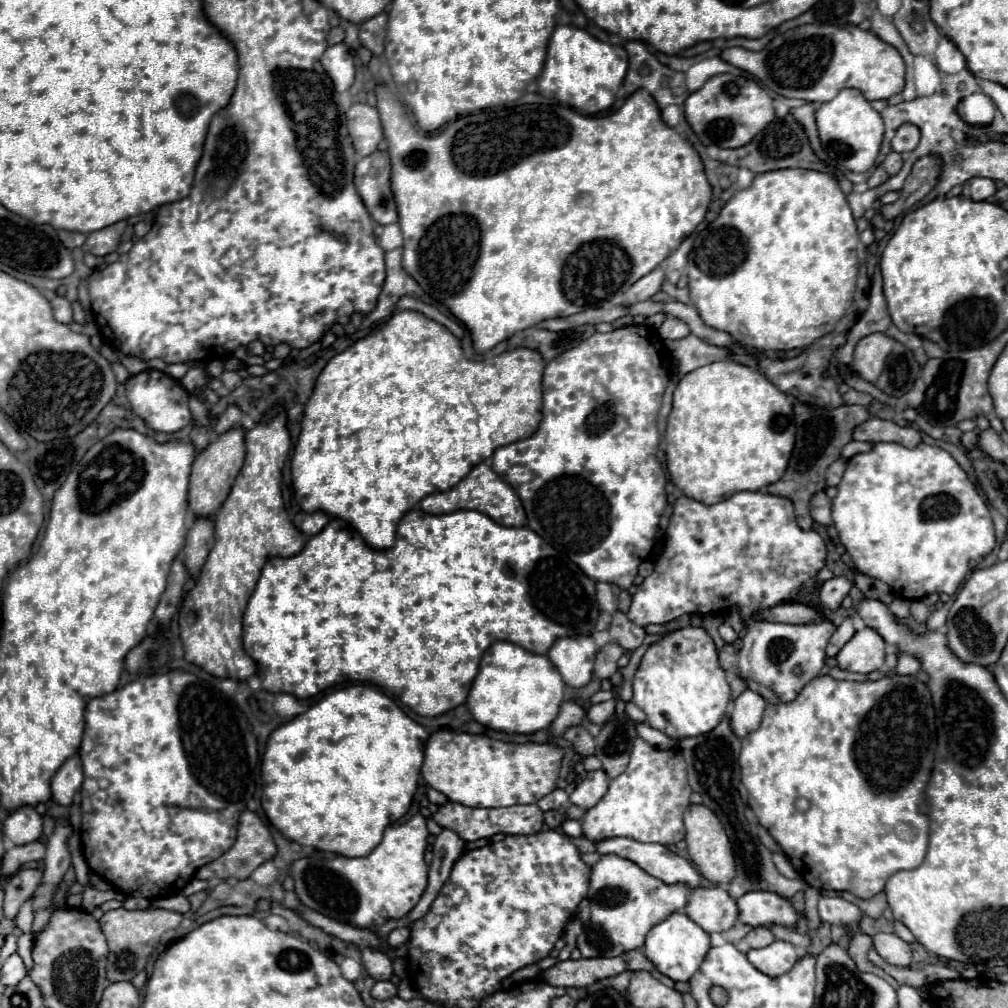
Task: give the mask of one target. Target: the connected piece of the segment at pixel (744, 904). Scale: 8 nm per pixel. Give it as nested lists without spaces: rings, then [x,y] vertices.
[[[748,892],[736,900],[738,922],[748,926],[784,924],[796,926],[798,916],[790,900],[776,896],[774,892]]]

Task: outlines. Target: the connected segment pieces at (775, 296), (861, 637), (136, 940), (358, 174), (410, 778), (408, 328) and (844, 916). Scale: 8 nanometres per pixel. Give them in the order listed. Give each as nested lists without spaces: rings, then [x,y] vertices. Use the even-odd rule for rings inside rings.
[[[784,168],[784,170],[772,170],[772,172],[762,172],[756,174],[752,184],[740,192],[736,192],[726,206],[720,210],[718,218],[708,224],[706,230],[702,230],[696,240],[694,248],[688,256],[688,290],[690,290],[690,300],[700,312],[700,318],[704,324],[724,330],[732,334],[740,344],[750,346],[754,350],[766,350],[766,352],[780,352],[780,350],[792,350],[792,348],[806,348],[814,340],[822,338],[828,332],[834,332],[838,320],[846,314],[854,290],[856,290],[856,276],[858,276],[858,254],[856,246],[860,242],[860,234],[856,230],[856,222],[852,218],[852,210],[848,206],[846,194],[840,190],[838,182],[834,176],[826,172],[816,172],[816,170],[802,170],[802,168]]]
[[[864,628],[856,632],[852,640],[848,640],[846,646],[838,652],[838,668],[870,674],[884,664],[884,648],[886,644],[882,636],[872,628]]]
[[[118,908],[118,910],[104,912],[104,916],[100,918],[100,926],[102,926],[102,932],[106,934],[108,948],[110,948],[108,964],[106,964],[108,980],[110,982],[132,980],[146,966],[146,958],[158,944],[160,936],[166,930],[176,928],[180,922],[182,922],[182,914],[172,912],[172,910],[162,910],[162,908],[146,908],[146,910]],[[150,944],[152,944],[152,948],[150,948]]]
[[[382,150],[362,158],[354,168],[354,186],[372,220],[382,226],[398,222],[398,210],[390,188],[390,172],[390,156]]]
[[[354,684],[354,686],[348,686],[348,688],[334,690],[334,692],[326,694],[322,700],[318,700],[314,706],[310,706],[304,714],[300,714],[294,720],[282,724],[280,728],[276,728],[270,734],[268,744],[266,744],[266,752],[264,752],[264,758],[262,758],[262,782],[264,782],[262,808],[268,816],[268,820],[272,822],[272,826],[276,826],[288,840],[294,840],[298,844],[312,846],[312,848],[318,848],[318,850],[324,850],[324,852],[334,852],[334,854],[340,854],[340,856],[350,856],[350,858],[368,856],[376,848],[376,844],[380,844],[384,828],[390,826],[392,822],[396,822],[398,818],[402,818],[408,812],[408,808],[412,804],[412,796],[416,792],[426,740],[428,740],[428,732],[418,722],[408,718],[396,706],[396,702],[392,698],[388,698],[384,692],[380,692],[372,686],[362,686],[362,684]]]
[[[400,310],[390,316],[382,326],[378,326],[372,334],[366,338],[360,338],[352,346],[348,346],[342,354],[336,354],[328,360],[320,376],[316,378],[314,392],[304,408],[302,418],[302,432],[298,436],[294,456],[292,456],[292,484],[296,502],[304,512],[326,512],[336,518],[346,520],[352,528],[360,532],[360,536],[372,546],[372,548],[390,548],[396,538],[396,524],[400,518],[412,510],[424,496],[432,492],[444,492],[452,486],[456,486],[476,464],[486,462],[496,448],[512,444],[516,440],[532,436],[536,432],[540,420],[542,420],[542,372],[544,372],[544,358],[538,350],[530,348],[514,348],[506,350],[500,356],[494,356],[490,360],[468,360],[460,340],[442,324],[426,318],[420,312],[414,310]]]
[[[822,896],[818,902],[818,914],[824,922],[838,926],[858,924],[862,918],[860,908],[852,902],[846,902],[840,896]]]

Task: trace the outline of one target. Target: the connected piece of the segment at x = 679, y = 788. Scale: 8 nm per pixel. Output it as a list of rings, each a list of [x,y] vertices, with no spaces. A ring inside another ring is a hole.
[[[636,738],[628,768],[610,780],[610,788],[604,798],[582,818],[584,836],[592,842],[626,836],[638,842],[672,846],[684,838],[682,814],[690,804],[690,794],[692,788],[686,780],[684,756],[680,756],[678,750],[652,748],[642,738]]]

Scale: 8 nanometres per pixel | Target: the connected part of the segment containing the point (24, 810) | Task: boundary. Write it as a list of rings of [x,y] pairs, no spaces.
[[[20,806],[10,812],[4,820],[4,836],[14,844],[28,844],[38,840],[42,834],[42,818],[32,806]]]

